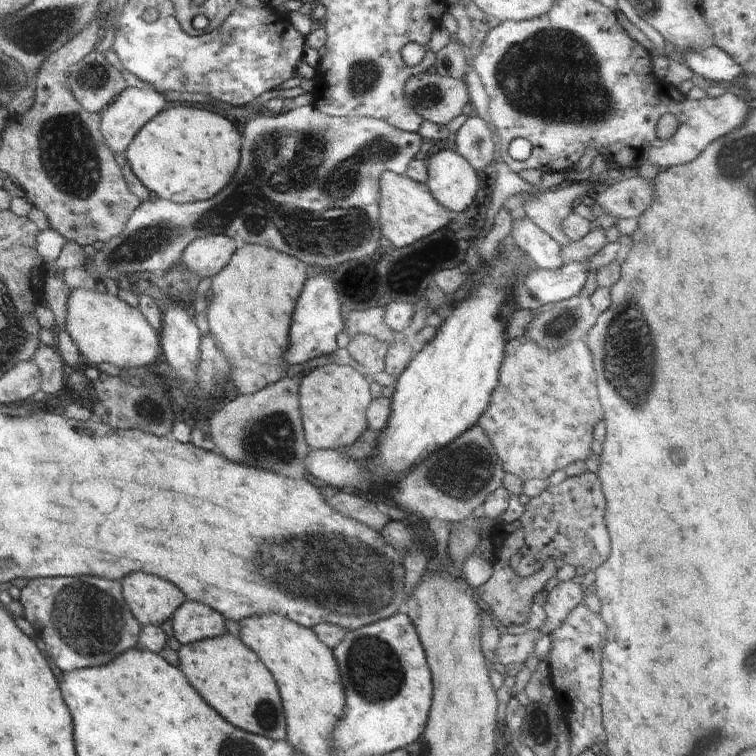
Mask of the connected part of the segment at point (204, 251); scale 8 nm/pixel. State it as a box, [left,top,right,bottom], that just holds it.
[181,235,237,280]

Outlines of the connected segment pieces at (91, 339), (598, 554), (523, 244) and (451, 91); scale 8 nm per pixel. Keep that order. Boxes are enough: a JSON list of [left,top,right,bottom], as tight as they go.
[[65,288,162,370],[510,471,611,578],[511,217,562,270],[405,71,470,125]]

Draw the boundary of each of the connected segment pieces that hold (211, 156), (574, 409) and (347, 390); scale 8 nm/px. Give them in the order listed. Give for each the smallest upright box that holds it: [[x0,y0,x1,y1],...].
[[124,106,241,203],[477,334,604,481],[299,363,370,449]]

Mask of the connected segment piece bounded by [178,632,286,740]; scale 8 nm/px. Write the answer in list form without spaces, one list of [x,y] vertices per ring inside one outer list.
[[[226,632],[219,637],[182,645],[178,654],[182,672],[188,676],[190,684],[224,720],[272,740],[286,738],[286,722],[276,682],[258,656],[250,652],[250,648],[246,648],[239,637]]]

